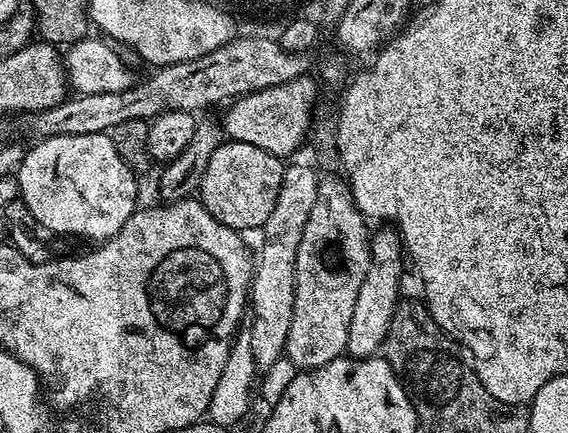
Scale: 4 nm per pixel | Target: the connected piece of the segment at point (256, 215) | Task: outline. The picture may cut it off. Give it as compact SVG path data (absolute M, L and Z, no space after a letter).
M225 139L218 151L210 155L210 163L206 163L198 199L206 211L218 219L218 223L237 231L259 230L266 219L270 219L274 203L278 203L278 187L282 187L284 166L285 162L281 158L270 155L270 151L262 151L262 147Z

